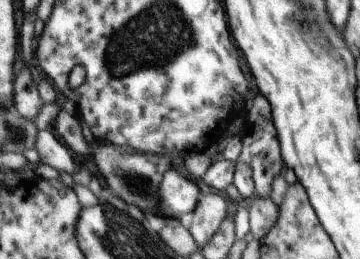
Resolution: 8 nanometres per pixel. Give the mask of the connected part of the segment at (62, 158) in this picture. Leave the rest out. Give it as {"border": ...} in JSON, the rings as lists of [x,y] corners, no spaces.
{"border":[[[47,128],[41,130],[38,136],[38,142],[35,149],[40,157],[41,162],[50,165],[59,172],[76,174],[81,167],[75,159],[70,148],[53,135],[53,132]]]}

